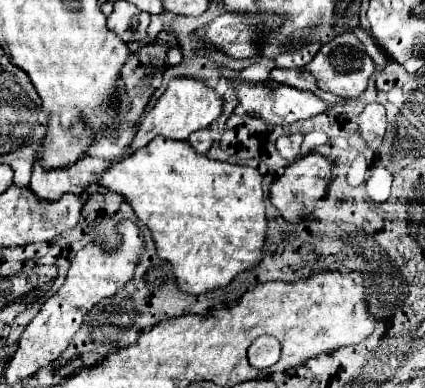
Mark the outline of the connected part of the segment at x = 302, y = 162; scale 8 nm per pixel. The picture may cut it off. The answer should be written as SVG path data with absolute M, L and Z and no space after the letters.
M308 153L290 163L284 169L284 173L274 179L274 183L270 185L270 201L286 221L300 221L302 217L306 217L306 213L312 213L314 203L326 195L330 181L332 181L332 161L328 161L320 153Z

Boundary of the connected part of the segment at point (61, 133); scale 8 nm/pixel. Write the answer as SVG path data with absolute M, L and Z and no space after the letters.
M48 121L48 131L36 157L42 159L44 167L62 167L84 155L84 147L86 137L78 137L78 133L66 133L66 129L60 129L58 121Z

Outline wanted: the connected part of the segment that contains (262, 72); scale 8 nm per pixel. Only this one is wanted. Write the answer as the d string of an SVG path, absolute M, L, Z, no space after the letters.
M258 59L254 65L250 65L248 69L240 71L240 81L242 83L256 83L256 81L266 81L268 73L274 69L272 61L266 59Z

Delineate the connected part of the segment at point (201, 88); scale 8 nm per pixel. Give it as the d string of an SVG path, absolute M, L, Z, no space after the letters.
M172 77L166 91L162 97L156 101L156 105L144 115L140 129L130 145L128 151L134 151L146 143L150 143L156 135L168 137L168 139L188 139L190 133L208 127L214 119L220 117L224 109L224 97L216 93L208 85L206 79L196 79L196 77Z

